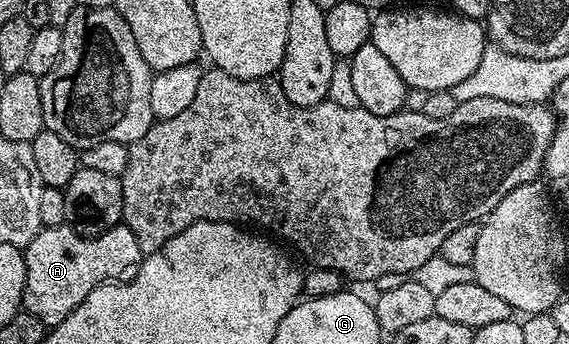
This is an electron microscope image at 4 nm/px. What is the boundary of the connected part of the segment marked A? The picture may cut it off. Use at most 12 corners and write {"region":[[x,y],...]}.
{"region":[[122,223],[52,225],[25,247],[23,309],[62,323],[140,264]]}

